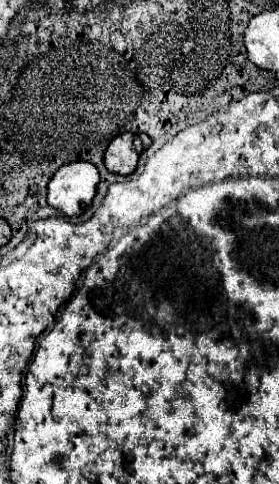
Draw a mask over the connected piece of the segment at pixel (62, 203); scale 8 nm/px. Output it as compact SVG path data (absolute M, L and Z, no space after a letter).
M68 163L48 183L48 205L68 217L80 215L92 203L98 181L98 169L92 163Z

